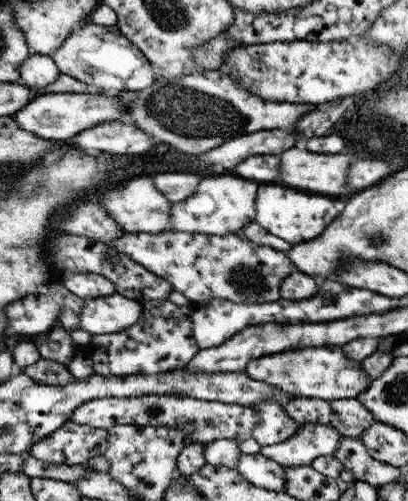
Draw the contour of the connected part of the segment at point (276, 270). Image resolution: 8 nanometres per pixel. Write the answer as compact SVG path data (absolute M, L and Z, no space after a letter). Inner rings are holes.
M174 230L160 234L131 232L106 244L167 280L172 288L185 295L193 306L215 298L223 298L233 303L276 302L281 298L281 280L296 270L282 251L258 246L240 233L215 236Z

